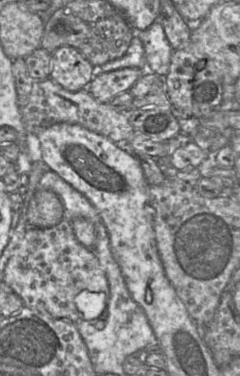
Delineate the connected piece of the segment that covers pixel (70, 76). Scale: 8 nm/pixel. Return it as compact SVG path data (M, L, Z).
M61 46L51 54L50 78L65 90L85 89L93 77L94 66L78 49Z

